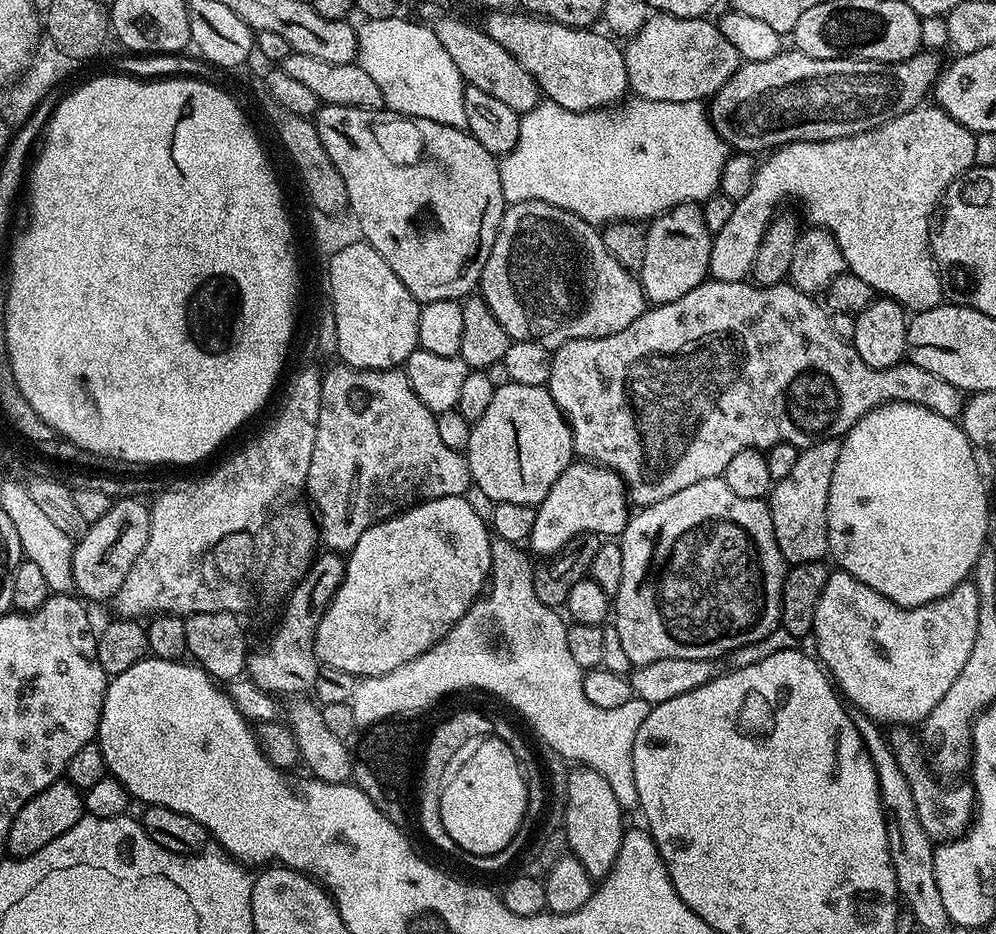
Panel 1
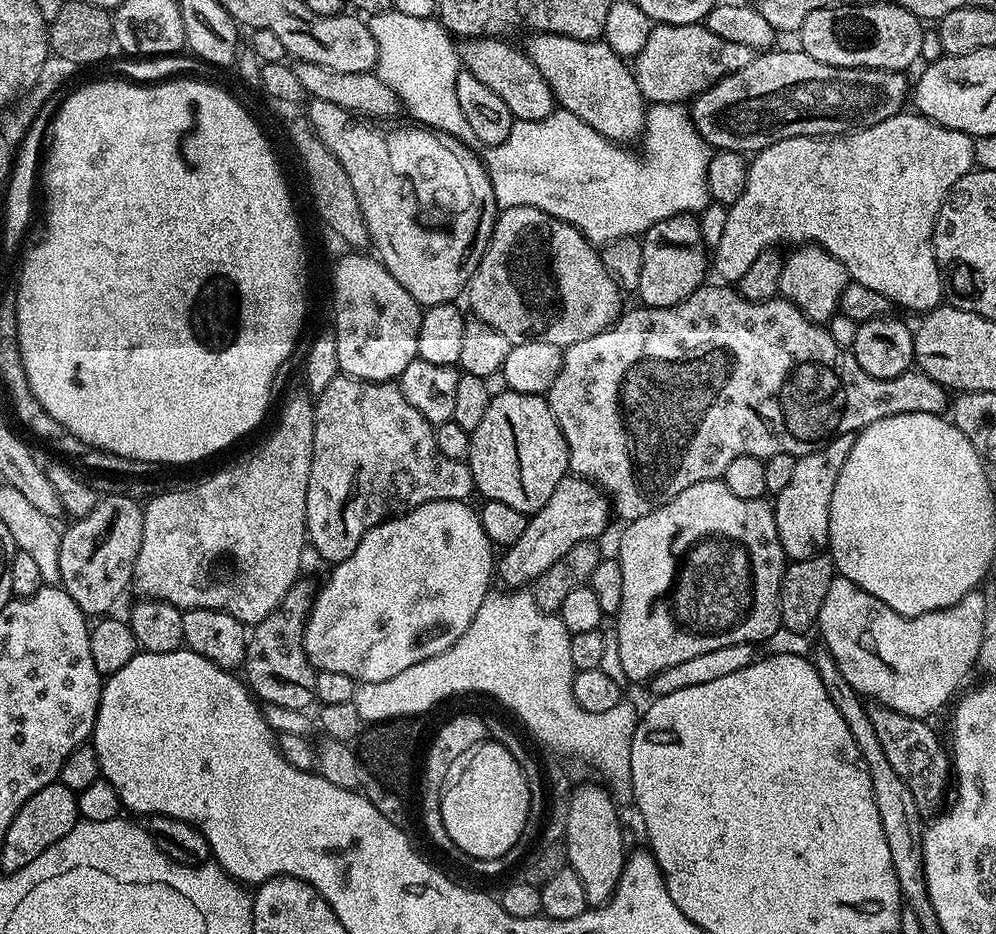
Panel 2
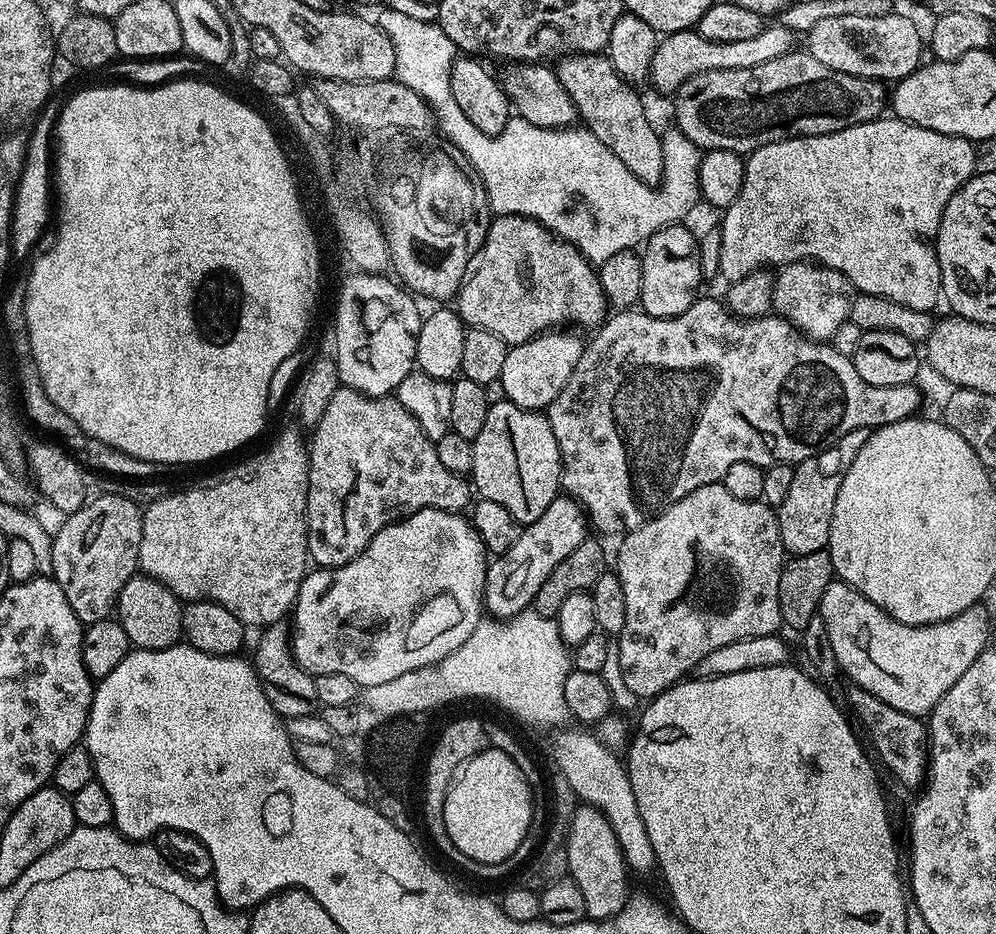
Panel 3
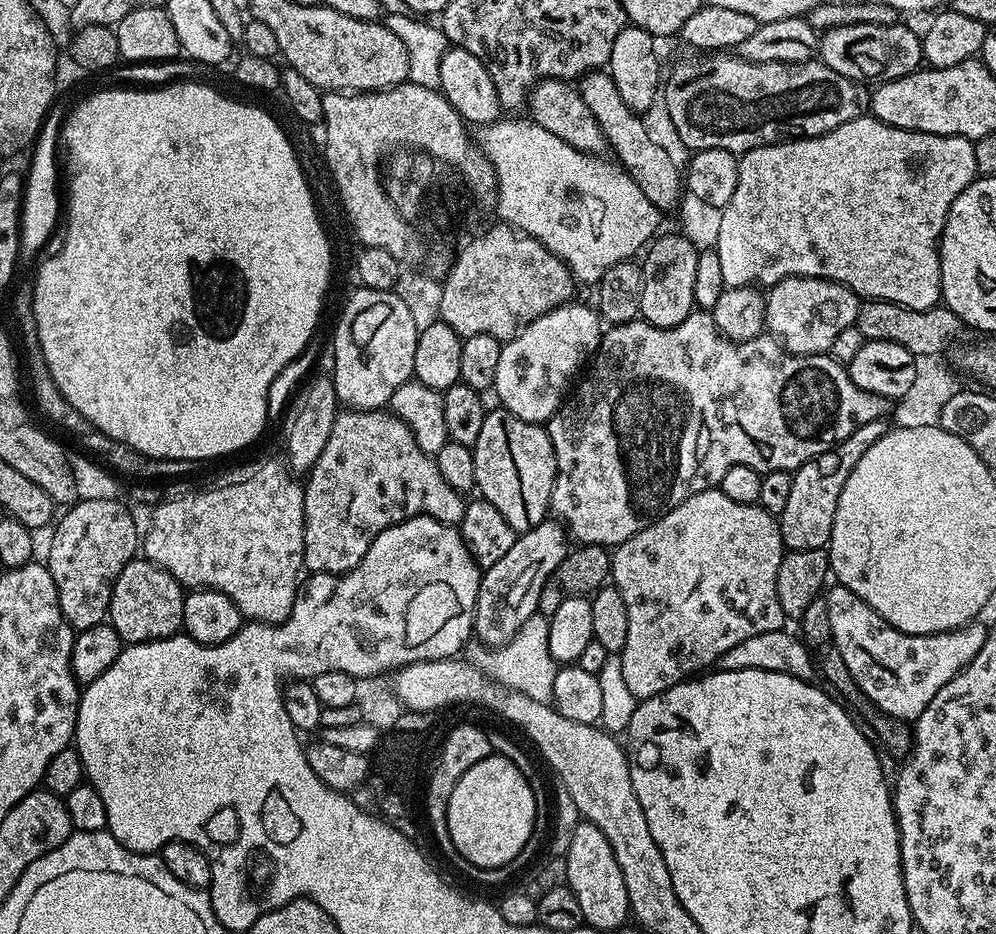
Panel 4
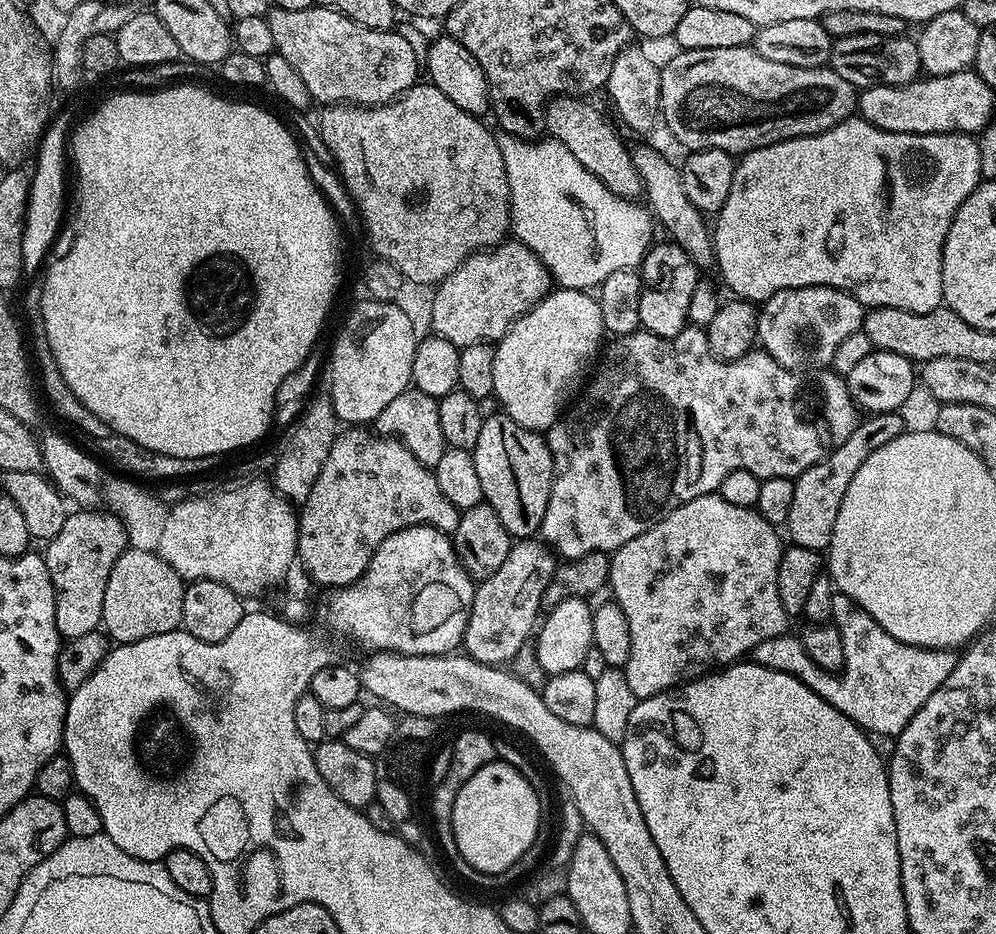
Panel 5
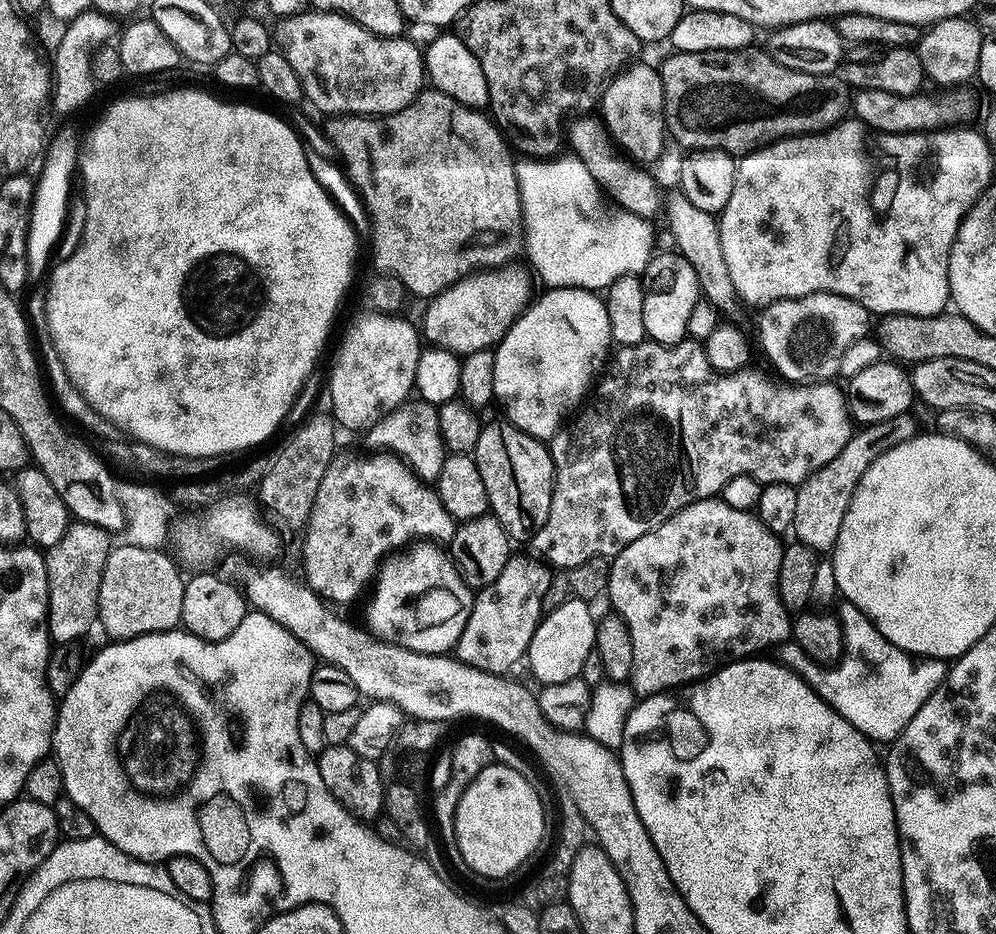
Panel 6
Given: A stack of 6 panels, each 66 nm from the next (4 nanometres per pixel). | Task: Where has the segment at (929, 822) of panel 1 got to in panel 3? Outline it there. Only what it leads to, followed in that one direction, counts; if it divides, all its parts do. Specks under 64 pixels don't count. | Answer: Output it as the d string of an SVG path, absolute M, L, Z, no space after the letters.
M852 684L849 687L847 707L856 714L855 719L864 723L876 752L880 755L879 763L889 768L908 788L919 789L926 780L926 769L930 764L930 745L928 742L928 725L921 717L905 714L902 710L894 710L882 698L870 694L870 690L862 690L862 686Z

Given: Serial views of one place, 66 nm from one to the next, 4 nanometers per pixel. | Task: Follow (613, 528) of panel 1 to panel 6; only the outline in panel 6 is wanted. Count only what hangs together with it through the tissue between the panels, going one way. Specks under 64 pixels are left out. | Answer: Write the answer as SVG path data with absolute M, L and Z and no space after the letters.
M518 556L508 559L502 574L498 574L498 578L494 578L494 582L490 582L490 586L479 589L475 593L470 618L466 622L454 649L456 659L462 661L463 664L469 664L470 667L483 672L508 674L511 673L511 668L519 660L521 663L527 657L528 647L534 638L534 630L540 625L544 612L542 598L553 578L553 573L543 563L540 563L537 559L531 559L522 560Z

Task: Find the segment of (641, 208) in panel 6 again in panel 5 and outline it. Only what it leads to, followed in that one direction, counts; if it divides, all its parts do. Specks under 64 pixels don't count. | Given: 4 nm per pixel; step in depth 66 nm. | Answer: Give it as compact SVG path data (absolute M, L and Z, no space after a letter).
M557 96L556 99L548 101L546 105L547 135L567 146L570 154L574 154L574 158L578 158L578 162L582 162L582 166L586 170L590 170L590 174L598 177L615 196L623 196L626 200L636 200L644 191L644 183L641 182L640 172L632 161L629 145L624 145L623 138L612 129L613 121L611 119L608 121L594 105L588 103L592 102L575 96Z

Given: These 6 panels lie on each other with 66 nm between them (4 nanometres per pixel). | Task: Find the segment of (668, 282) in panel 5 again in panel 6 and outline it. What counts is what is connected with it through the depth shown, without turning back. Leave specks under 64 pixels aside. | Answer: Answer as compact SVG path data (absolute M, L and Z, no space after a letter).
M675 250L657 251L646 266L642 279L644 281L642 319L646 321L647 339L654 340L657 344L679 344L688 336L687 322L694 311L694 306L702 300L698 286L698 274L694 274L694 266L690 266L690 262L686 262L686 258L682 258Z

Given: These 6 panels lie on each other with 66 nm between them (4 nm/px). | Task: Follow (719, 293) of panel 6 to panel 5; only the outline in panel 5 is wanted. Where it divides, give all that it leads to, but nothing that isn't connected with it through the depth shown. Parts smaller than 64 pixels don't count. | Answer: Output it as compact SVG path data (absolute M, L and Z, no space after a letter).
M652 148L631 149L632 161L640 172L640 180L644 183L643 193L648 196L647 207L653 217L669 232L671 239L695 262L697 269L712 268L716 263L716 246L713 233L704 225L705 213L699 212L686 198L686 190L682 190L682 178L679 167L671 164L660 152L655 152Z

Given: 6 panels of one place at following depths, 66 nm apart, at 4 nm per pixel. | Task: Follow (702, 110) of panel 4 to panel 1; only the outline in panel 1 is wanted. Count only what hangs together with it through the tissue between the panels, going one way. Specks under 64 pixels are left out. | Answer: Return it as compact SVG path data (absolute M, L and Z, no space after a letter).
M782 50L774 58L766 58L766 62L750 60L741 63L722 90L711 97L708 119L729 149L760 154L760 151L775 150L782 144L803 140L837 140L880 128L886 122L921 107L925 103L924 95L933 91L942 71L940 56L935 51L921 50L908 60L893 64L881 60L819 60L799 50L791 51Z

